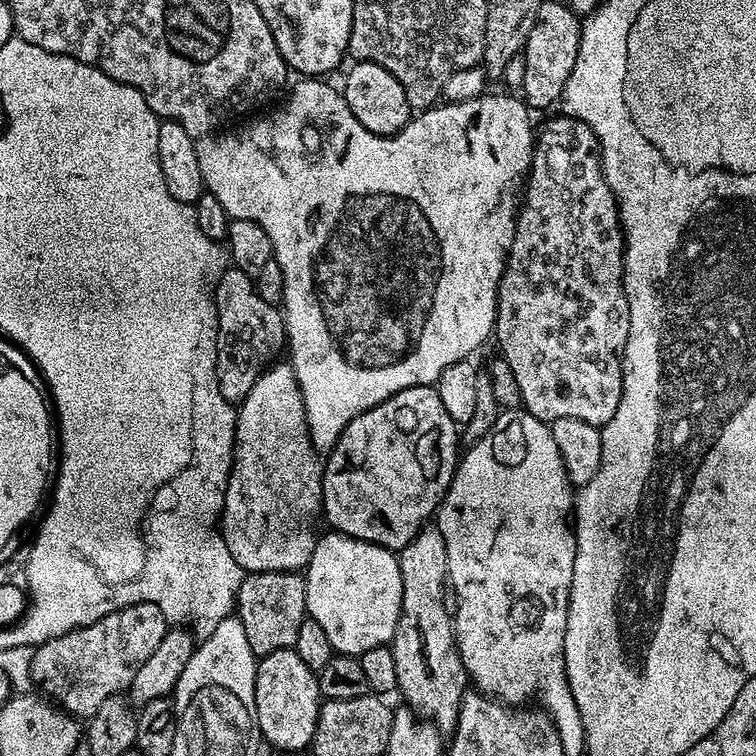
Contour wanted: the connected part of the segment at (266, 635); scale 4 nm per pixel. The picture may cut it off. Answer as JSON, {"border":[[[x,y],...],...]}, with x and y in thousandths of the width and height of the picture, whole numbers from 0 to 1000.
{"border":[[[331,757],[324,761],[312,787],[311,813],[325,833],[325,849],[341,870],[362,865],[362,860],[390,857],[394,849],[394,828],[407,815],[405,775],[397,757]]]}

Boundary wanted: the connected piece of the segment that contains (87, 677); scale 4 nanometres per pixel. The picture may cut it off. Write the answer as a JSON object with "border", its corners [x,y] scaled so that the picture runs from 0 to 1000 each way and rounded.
{"border":[[[173,799],[151,812],[140,812],[140,817],[130,817],[130,823],[119,828],[99,831],[58,852],[48,852],[37,889],[60,922],[67,923],[86,942],[115,950],[140,929],[140,923],[173,911],[177,892],[183,892],[193,870],[204,865],[224,829],[222,819],[209,802]]]}

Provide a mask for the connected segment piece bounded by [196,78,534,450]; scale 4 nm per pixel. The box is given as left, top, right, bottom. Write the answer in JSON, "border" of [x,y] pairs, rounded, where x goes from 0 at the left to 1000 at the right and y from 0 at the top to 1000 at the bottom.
{"border":[[[397,103],[393,106],[397,107],[392,112],[389,112],[390,110],[385,112],[385,116],[388,115],[386,123],[382,124],[381,134],[377,135],[376,144],[370,149],[360,148],[356,153],[349,153],[345,159],[336,160],[329,169],[317,169],[313,175],[292,173],[286,179],[263,181],[259,185],[259,202],[262,204],[262,220],[267,220],[267,235],[270,237],[271,250],[280,254],[283,262],[288,262],[288,267],[294,267],[294,272],[302,279],[303,287],[310,291],[341,294],[341,299],[347,299],[347,304],[352,304],[352,310],[357,310],[360,336],[368,347],[368,352],[373,352],[373,368],[376,369],[376,401],[373,411],[376,414],[376,437],[378,440],[378,466],[386,470],[384,480],[389,495],[394,500],[394,511],[399,516],[399,532],[405,537],[405,558],[410,569],[410,579],[419,595],[438,595],[447,585],[452,569],[458,569],[458,563],[463,558],[468,558],[468,553],[474,553],[474,548],[479,548],[484,542],[500,537],[511,526],[524,524],[538,513],[546,513],[554,508],[575,509],[577,503],[585,495],[585,489],[590,489],[590,484],[601,484],[601,479],[620,475],[626,470],[623,466],[632,464],[644,450],[647,454],[656,431],[656,389],[661,385],[661,365],[667,360],[667,347],[672,343],[672,328],[677,323],[680,304],[683,303],[685,261],[694,247],[696,234],[704,220],[706,164],[704,169],[704,159],[698,155],[701,144],[692,131],[683,128],[681,132],[677,127],[649,127],[649,124],[642,124],[627,130],[622,135],[606,135],[604,138],[587,135],[581,140],[573,140],[557,147],[554,151],[546,152],[536,169],[530,175],[525,175],[524,179],[496,180],[489,172],[484,172],[484,167],[479,167],[479,161],[474,161],[474,156],[468,156],[463,140],[455,134],[454,126],[446,118],[443,122],[437,112],[427,111],[430,107],[423,103]]]}

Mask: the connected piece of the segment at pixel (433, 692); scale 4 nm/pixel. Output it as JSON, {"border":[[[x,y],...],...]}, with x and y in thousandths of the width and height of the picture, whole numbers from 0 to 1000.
{"border":[[[562,696],[556,700],[556,705],[536,722],[528,726],[526,739],[529,742],[529,758],[532,759],[532,802],[529,803],[529,816],[526,817],[526,828],[524,837],[519,840],[519,851],[516,853],[519,864],[521,865],[521,881],[526,890],[526,902],[524,903],[528,919],[534,919],[533,930],[538,935],[546,938],[552,948],[560,950],[565,956],[571,958],[577,967],[583,971],[597,971],[603,966],[603,956],[606,955],[606,939],[608,930],[614,922],[616,911],[622,905],[622,896],[619,888],[611,881],[611,870],[603,858],[603,832],[601,829],[601,815],[593,804],[587,800],[587,778],[590,783],[590,763],[593,759],[593,739],[590,738],[590,712],[585,712],[585,706],[574,696]]]}

